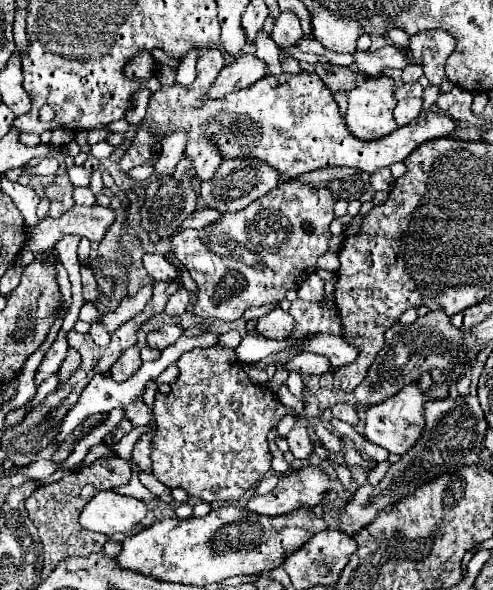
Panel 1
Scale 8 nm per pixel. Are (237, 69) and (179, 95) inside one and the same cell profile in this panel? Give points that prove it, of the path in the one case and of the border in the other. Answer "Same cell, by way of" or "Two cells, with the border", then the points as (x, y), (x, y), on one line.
Two cells, with the border (227, 60), (224, 62), (223, 68), (220, 70), (211, 90), (208, 90), (208, 98), (222, 99), (226, 94), (242, 91), (267, 75)

